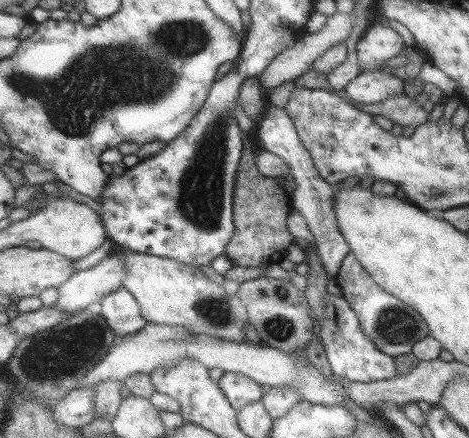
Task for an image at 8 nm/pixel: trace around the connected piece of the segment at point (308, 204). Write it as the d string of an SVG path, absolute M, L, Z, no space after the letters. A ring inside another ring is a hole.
M270 104L266 107L263 117L256 122L254 137L260 148L280 157L288 166L295 183L292 195L292 206L303 217L309 231L314 237L316 252L319 254L326 276L331 279L336 276L341 260L349 252L349 246L339 231L334 212L334 186L328 184L315 169L309 153L303 148L293 125L292 119L282 107Z

